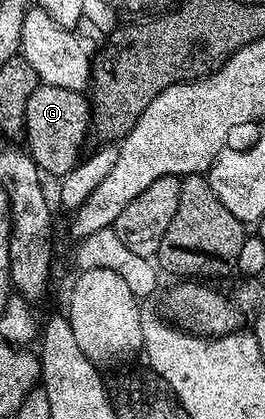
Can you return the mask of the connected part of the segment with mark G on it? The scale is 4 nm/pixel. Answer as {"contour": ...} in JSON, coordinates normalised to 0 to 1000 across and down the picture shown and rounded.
{"contour":[[[155,200],[113,227],[91,277],[98,363],[128,379],[155,415],[234,427],[309,382],[302,353],[340,327],[340,241],[317,222],[249,217],[249,208]]]}

